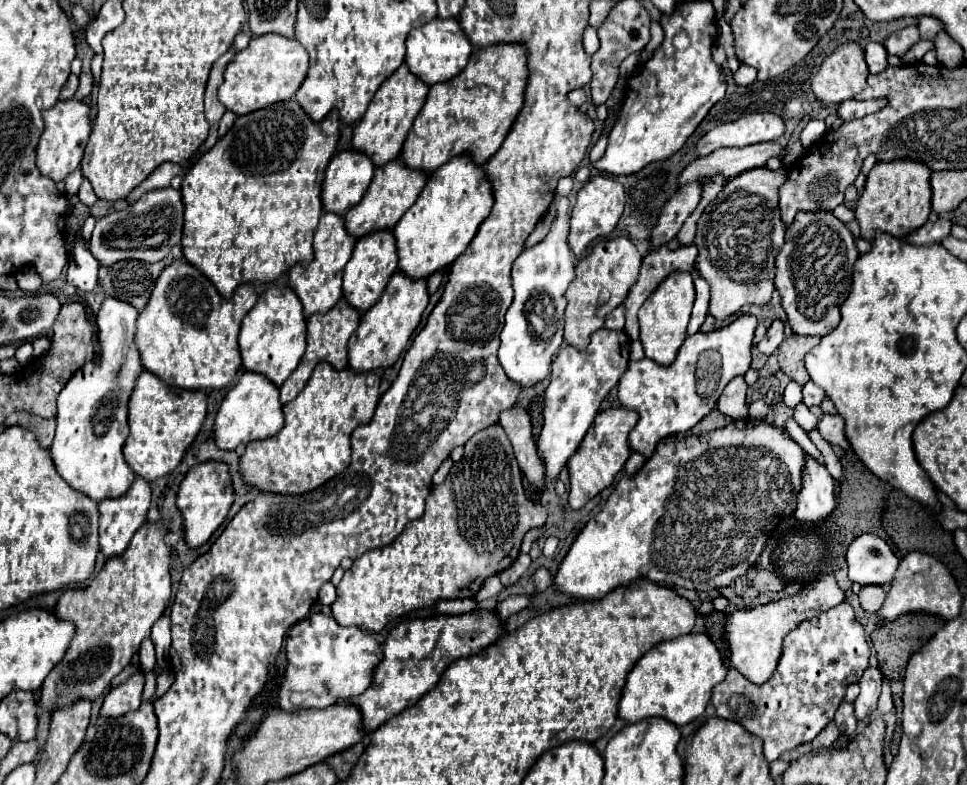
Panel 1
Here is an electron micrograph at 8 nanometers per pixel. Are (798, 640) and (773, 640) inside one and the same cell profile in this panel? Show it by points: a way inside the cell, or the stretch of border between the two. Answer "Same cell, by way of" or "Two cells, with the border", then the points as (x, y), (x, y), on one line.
Two cells, with the border (769, 680), (773, 678), (777, 670), (781, 653), (784, 651), (785, 637), (796, 630), (802, 622), (812, 619), (812, 616), (817, 616), (825, 611)

